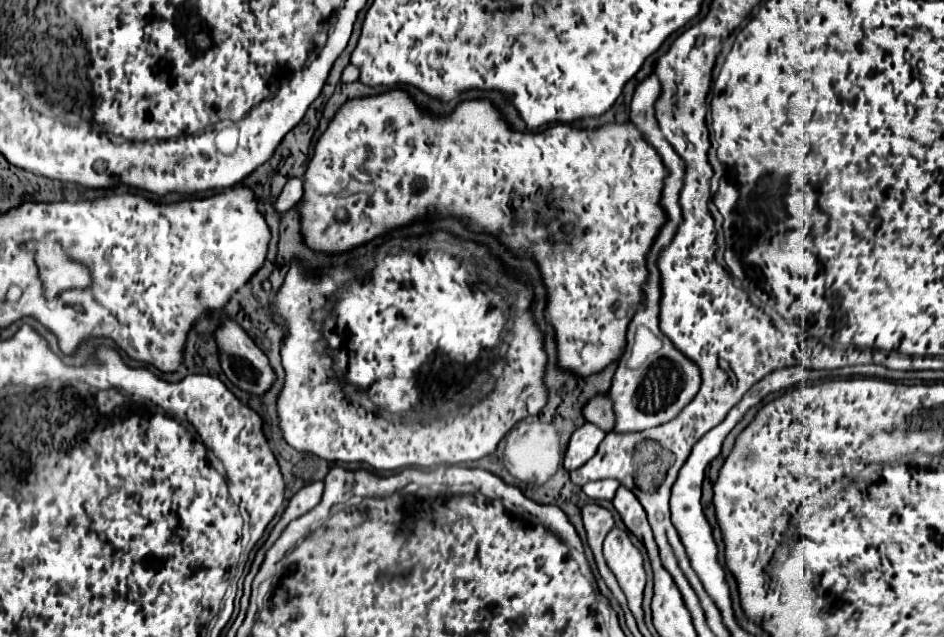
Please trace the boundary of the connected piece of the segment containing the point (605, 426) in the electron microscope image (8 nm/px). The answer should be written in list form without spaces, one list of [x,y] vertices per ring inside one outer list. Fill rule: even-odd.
[[[609,393],[605,395],[597,395],[597,399],[589,399],[589,403],[585,403],[585,421],[599,425],[605,433],[613,431],[613,403],[609,399]]]

